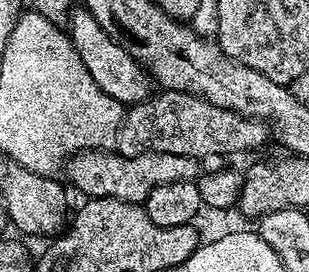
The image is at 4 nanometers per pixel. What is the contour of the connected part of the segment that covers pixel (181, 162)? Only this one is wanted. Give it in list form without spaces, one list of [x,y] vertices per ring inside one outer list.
[[[89,150],[78,152],[71,157],[66,164],[66,173],[72,179],[72,184],[80,192],[85,192],[85,197],[105,196],[106,198],[118,198],[122,202],[143,205],[146,198],[158,186],[166,186],[168,182],[182,182],[183,180],[195,181],[201,175],[197,157],[183,156],[182,154],[162,154],[161,152],[147,152],[142,156],[121,156],[112,150]]]

